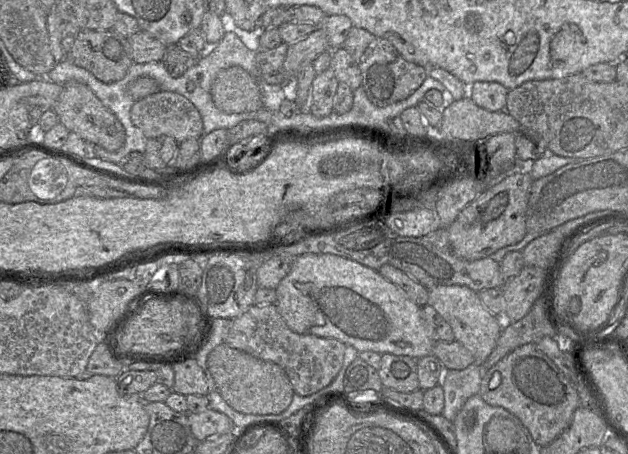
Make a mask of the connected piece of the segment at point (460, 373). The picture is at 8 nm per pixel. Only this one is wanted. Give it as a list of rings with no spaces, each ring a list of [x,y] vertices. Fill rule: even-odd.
[[[472,364],[463,370],[444,370],[443,378],[439,384],[444,391],[444,408],[442,410],[442,416],[451,422],[454,421],[466,400],[479,393],[485,371],[487,370],[484,370],[483,366],[478,364]]]

